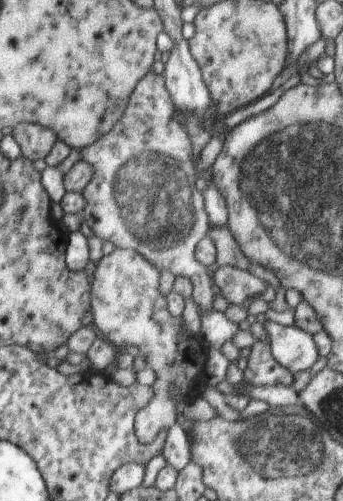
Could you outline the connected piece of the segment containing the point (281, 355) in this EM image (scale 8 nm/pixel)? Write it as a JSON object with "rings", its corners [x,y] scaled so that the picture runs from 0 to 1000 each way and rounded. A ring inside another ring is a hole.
{"rings":[[[770,647],[793,711],[851,747],[898,741],[933,715],[913,671],[866,651]]]}

